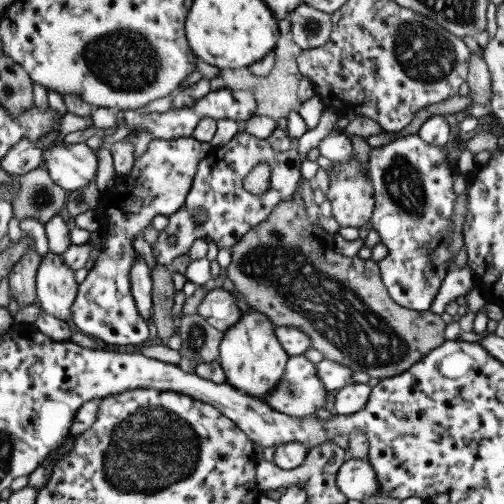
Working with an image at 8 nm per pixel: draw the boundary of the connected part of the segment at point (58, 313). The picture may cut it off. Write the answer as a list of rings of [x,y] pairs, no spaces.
[[[46,252],[36,273],[36,296],[42,311],[66,322],[72,320],[72,303],[79,284],[63,255]]]

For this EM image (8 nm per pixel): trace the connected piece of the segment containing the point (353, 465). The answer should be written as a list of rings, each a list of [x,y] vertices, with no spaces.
[[[359,459],[346,460],[340,466],[335,484],[344,497],[361,502],[368,495],[381,492],[377,486],[375,470],[368,461]]]

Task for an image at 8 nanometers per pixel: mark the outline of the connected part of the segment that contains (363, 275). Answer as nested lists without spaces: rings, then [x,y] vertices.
[[[300,178],[298,182],[298,186],[296,186],[296,192],[292,194],[293,200],[280,202],[264,222],[260,222],[260,224],[250,229],[250,231],[231,248],[232,258],[230,264],[226,268],[227,276],[232,280],[236,290],[242,294],[246,302],[254,311],[266,314],[275,327],[294,326],[298,328],[298,330],[302,330],[302,332],[310,338],[312,348],[318,350],[318,352],[322,352],[324,359],[338,362],[338,364],[342,364],[342,366],[348,366],[352,372],[366,372],[366,374],[372,378],[390,378],[394,375],[406,372],[406,370],[416,364],[416,362],[421,361],[430,350],[438,348],[443,342],[447,341],[444,336],[446,323],[439,314],[432,312],[430,309],[419,313],[418,310],[410,310],[410,308],[404,308],[404,306],[396,304],[396,302],[390,298],[388,291],[386,291],[386,287],[381,279],[380,267],[376,261],[372,259],[364,260],[358,256],[346,257],[339,253],[335,244],[334,235],[326,233],[320,225],[312,224],[310,221],[304,199],[300,193],[301,182],[302,178]]]

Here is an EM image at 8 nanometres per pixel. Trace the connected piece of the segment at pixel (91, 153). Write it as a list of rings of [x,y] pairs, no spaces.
[[[59,138],[55,145],[43,149],[43,158],[51,179],[68,191],[81,189],[96,178],[96,150],[85,142],[68,144]]]

